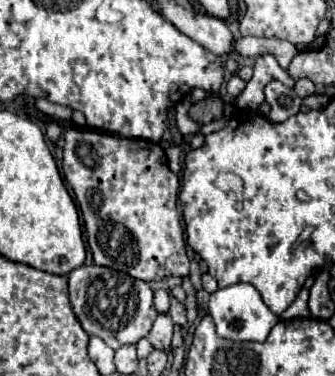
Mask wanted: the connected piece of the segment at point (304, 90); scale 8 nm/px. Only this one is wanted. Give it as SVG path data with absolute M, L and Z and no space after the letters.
M301 78L301 80L295 82L293 92L295 92L299 98L307 98L307 96L311 96L311 94L315 92L315 84L313 84L311 80L307 80L307 78Z

